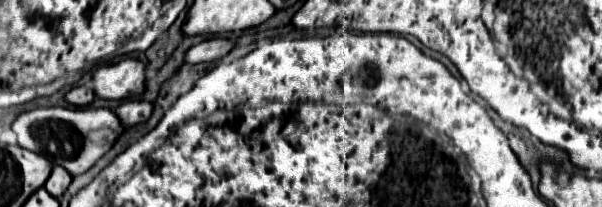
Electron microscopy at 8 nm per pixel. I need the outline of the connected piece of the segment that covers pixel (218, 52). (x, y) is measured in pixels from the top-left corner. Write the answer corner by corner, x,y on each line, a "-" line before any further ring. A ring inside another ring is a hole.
214,37
214,39
206,39
194,47
190,47
184,55
184,63
204,63
204,61
216,61
220,57
224,57
230,49
234,47
234,43
230,39
222,39
222,37

